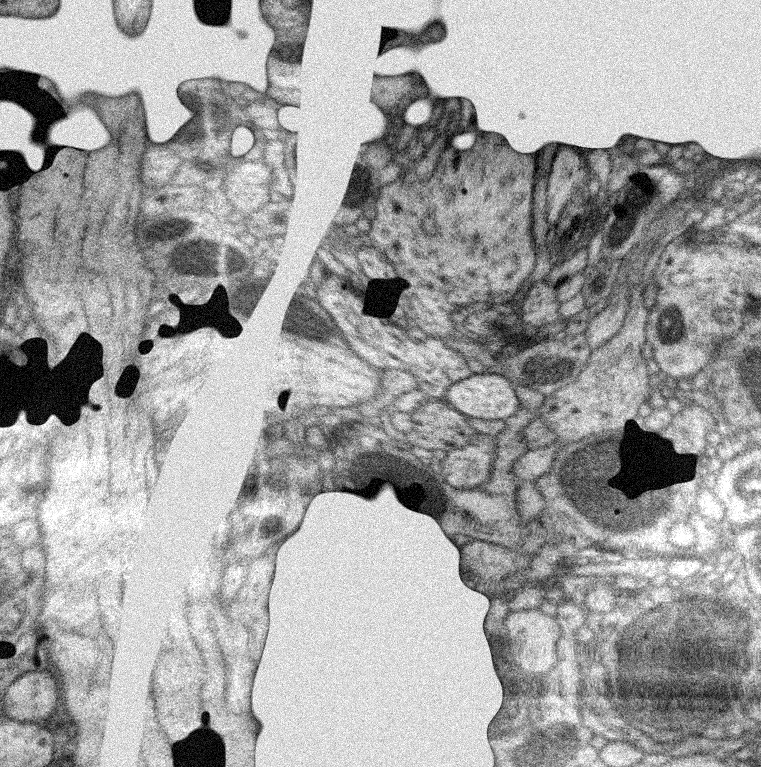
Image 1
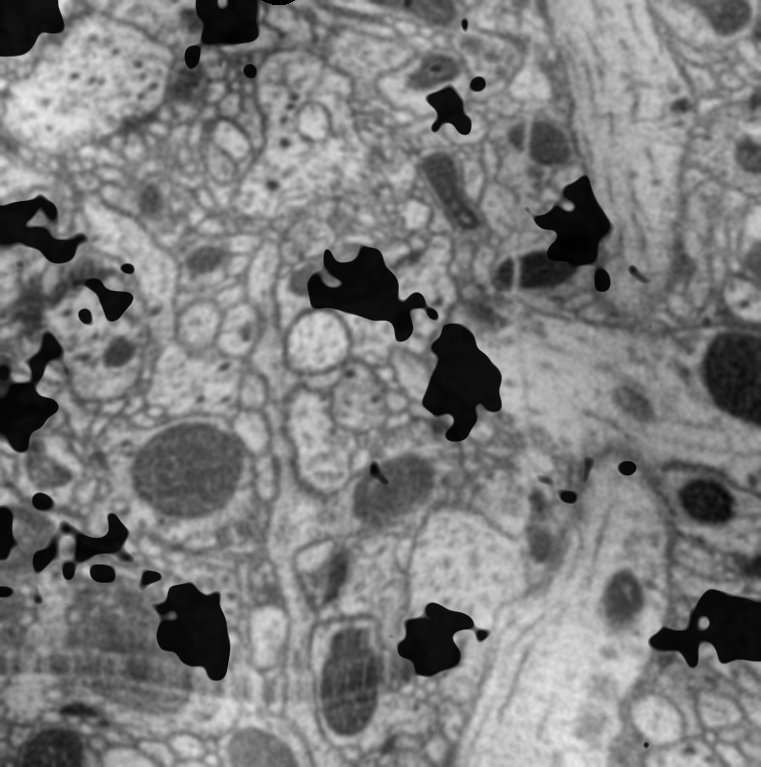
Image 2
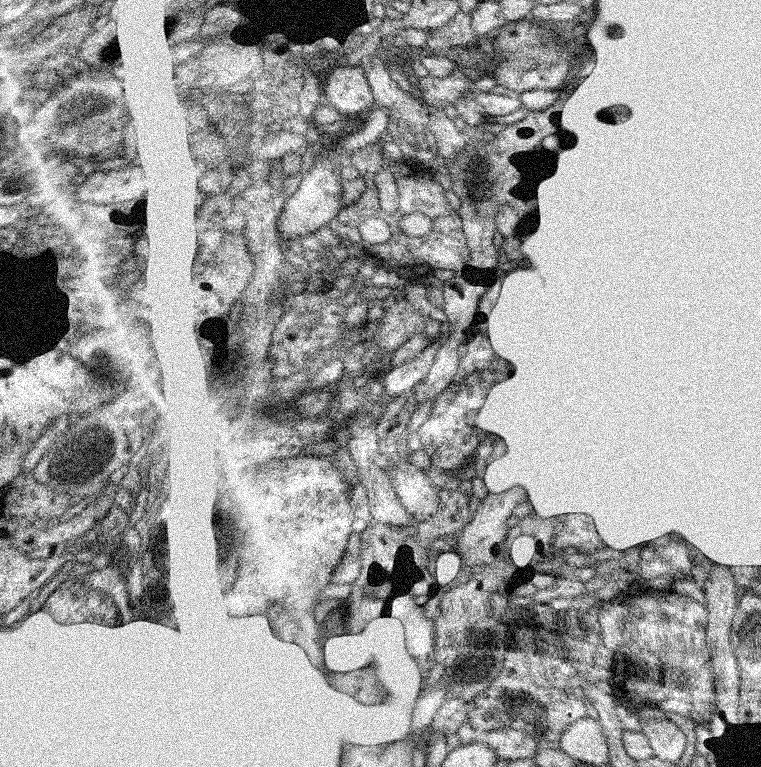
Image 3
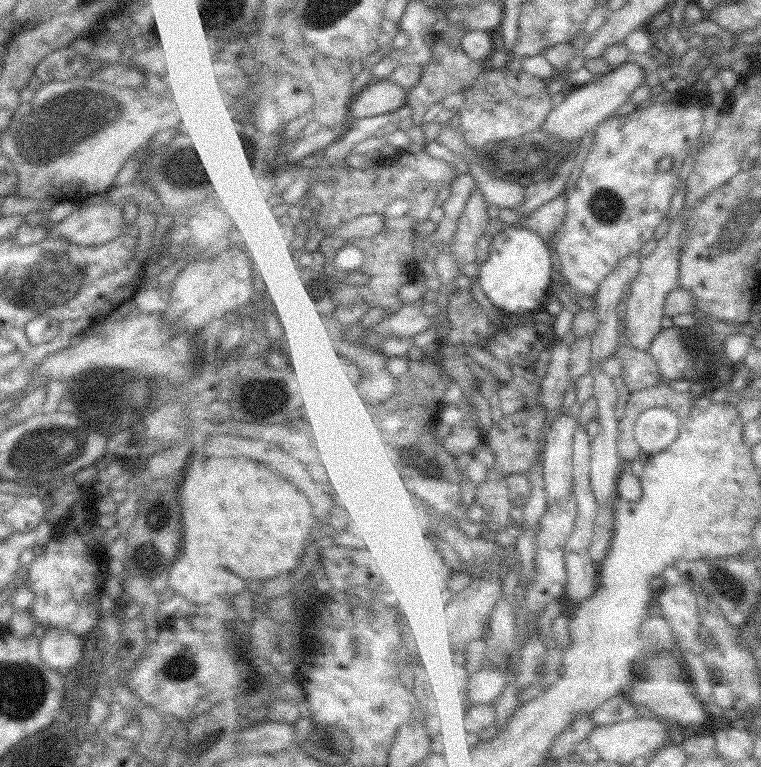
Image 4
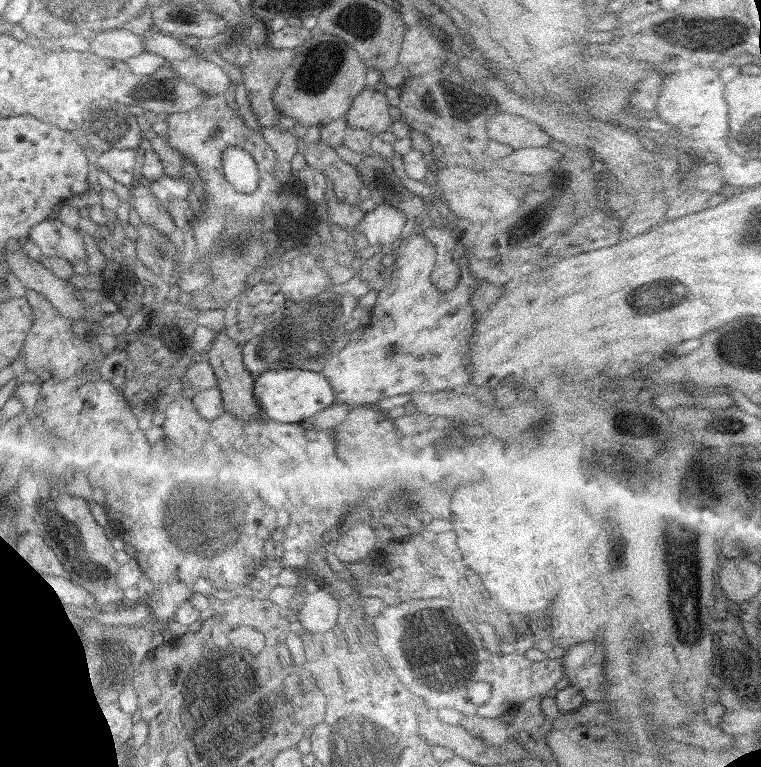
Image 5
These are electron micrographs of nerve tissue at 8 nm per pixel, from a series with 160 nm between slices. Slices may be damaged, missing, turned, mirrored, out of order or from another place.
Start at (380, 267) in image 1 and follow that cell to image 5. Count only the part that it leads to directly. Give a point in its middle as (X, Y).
(384, 226)

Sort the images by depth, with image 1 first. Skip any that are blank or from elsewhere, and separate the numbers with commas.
1, 2, 5, 3, 4

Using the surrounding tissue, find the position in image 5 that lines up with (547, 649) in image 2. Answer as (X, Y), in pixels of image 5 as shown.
(637, 572)

